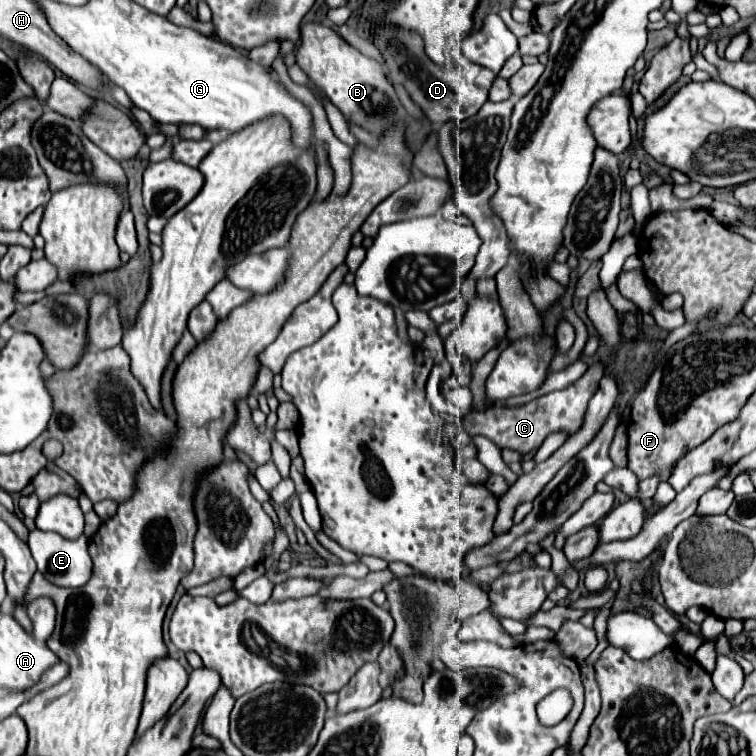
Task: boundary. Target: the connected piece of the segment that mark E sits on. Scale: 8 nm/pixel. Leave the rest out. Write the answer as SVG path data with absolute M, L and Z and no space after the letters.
M31 530L29 532L29 540L27 540L33 558L37 562L37 570L53 584L61 586L61 588L77 588L83 586L89 576L91 576L91 556L89 556L89 538L87 536L79 536L75 540L67 540L59 534L53 532L41 532L41 530Z

